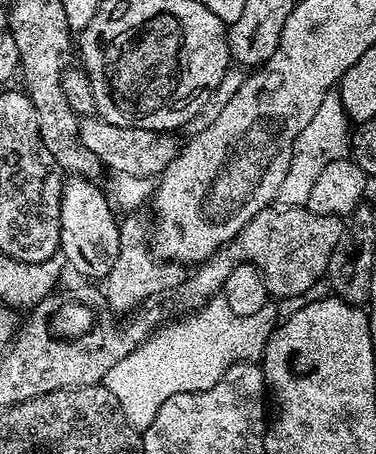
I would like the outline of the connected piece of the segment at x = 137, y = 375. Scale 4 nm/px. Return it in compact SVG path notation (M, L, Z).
M223 295L211 297L192 311L197 313L192 313L181 321L172 321L169 325L161 324L151 337L147 337L137 349L130 351L126 359L110 367L102 384L110 391L110 395L114 395L114 399L118 399L120 410L126 415L128 422L138 431L146 430L150 427L150 423L154 423L154 415L158 415L158 407L162 407L166 399L174 395L197 393L214 387L214 383L218 383L224 372L234 364L259 362L264 356L266 343L278 324L274 305L266 304L262 307L262 311L257 311L255 315L243 317L234 315L234 311L230 311L230 303L226 303Z

